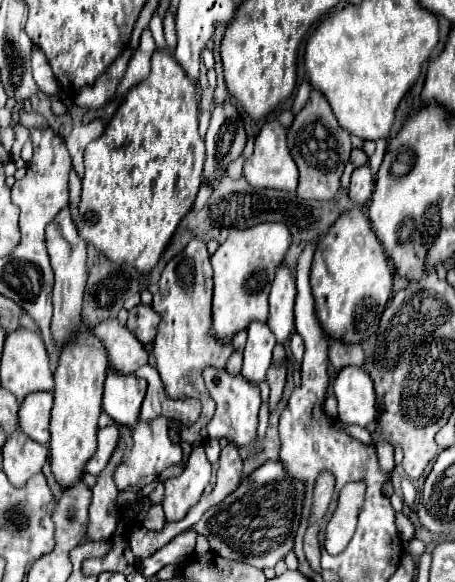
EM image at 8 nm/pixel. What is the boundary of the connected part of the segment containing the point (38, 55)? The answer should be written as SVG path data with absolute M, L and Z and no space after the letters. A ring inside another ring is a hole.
M34 48L34 52L32 52L32 70L34 70L32 72L34 80L38 82L38 86L44 94L54 96L60 92L60 84L58 84L52 68L48 64L48 58L44 56L44 52L40 48Z

